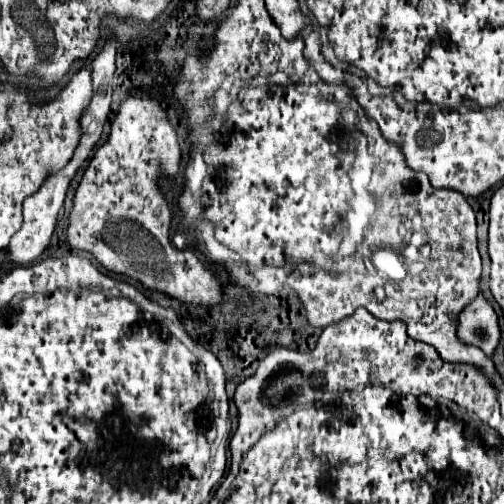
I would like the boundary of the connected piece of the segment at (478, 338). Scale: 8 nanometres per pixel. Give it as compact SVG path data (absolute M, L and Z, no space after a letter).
M482 293L458 315L458 337L492 357L500 341L500 327L498 315L482 297Z

